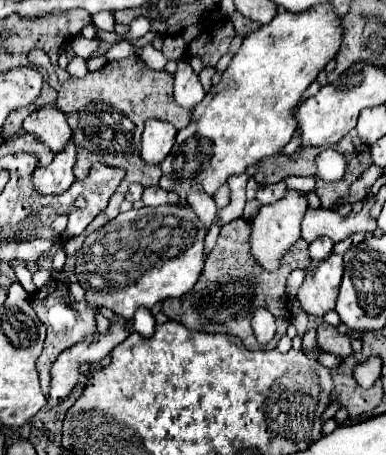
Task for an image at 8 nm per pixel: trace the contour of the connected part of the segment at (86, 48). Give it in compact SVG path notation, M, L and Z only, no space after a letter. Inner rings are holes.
M78 35L78 39L72 39L72 49L74 49L74 53L80 55L80 57L84 57L84 59L92 57L94 51L98 49L98 45L100 45L100 43L98 43L96 39L88 41L88 39L84 39L82 35Z

